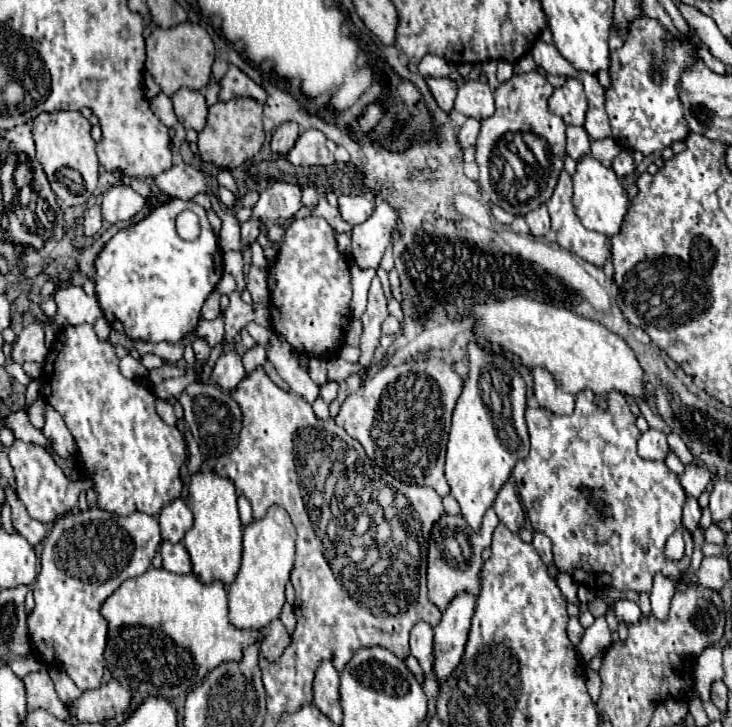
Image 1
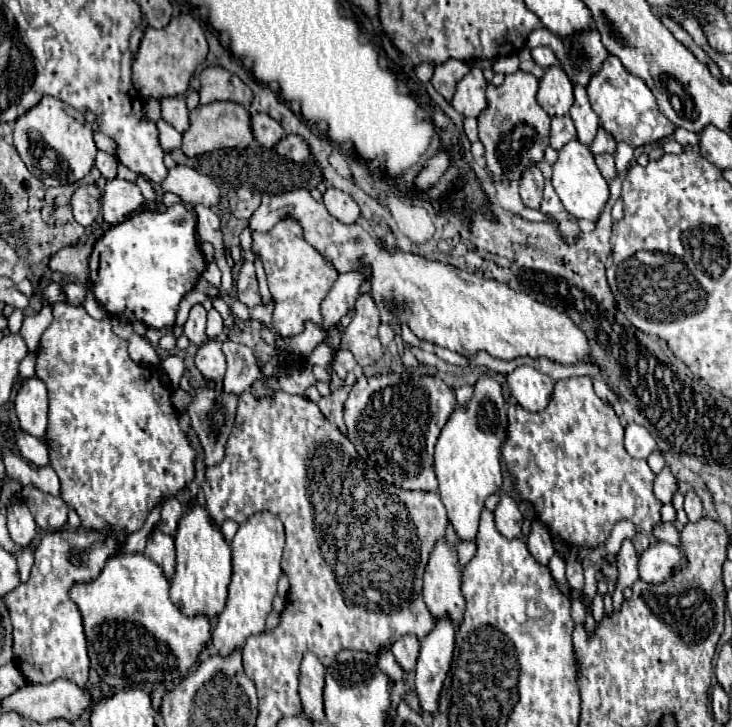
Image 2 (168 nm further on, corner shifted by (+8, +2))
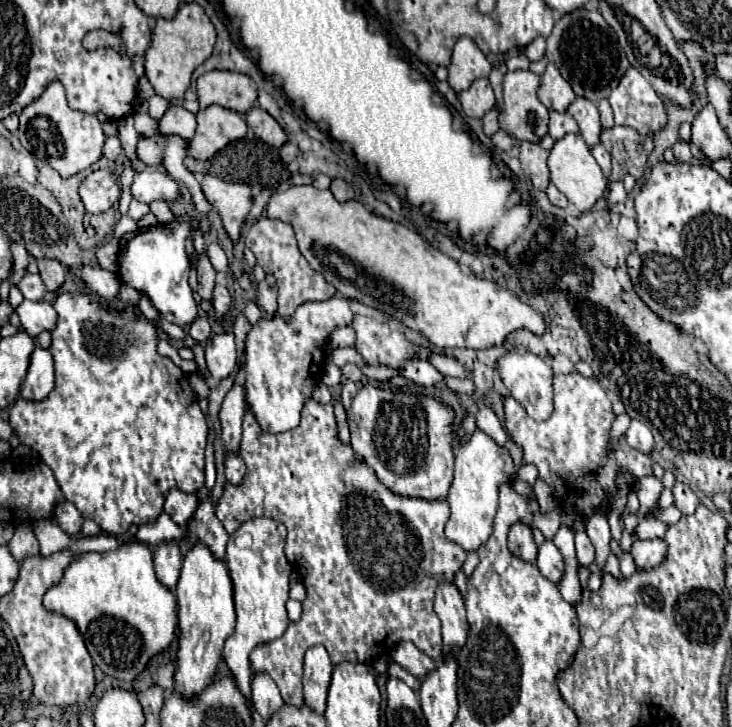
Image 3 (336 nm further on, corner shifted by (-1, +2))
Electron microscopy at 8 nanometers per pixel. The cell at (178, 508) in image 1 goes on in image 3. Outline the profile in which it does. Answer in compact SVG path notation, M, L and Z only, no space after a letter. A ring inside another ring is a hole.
M170 490L170 494L166 496L164 512L170 514L174 522L184 524L184 522L190 520L196 506L198 506L198 496L196 494L188 494L184 490Z

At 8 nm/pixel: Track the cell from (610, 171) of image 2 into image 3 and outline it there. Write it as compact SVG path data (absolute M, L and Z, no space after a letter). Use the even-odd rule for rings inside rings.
M596 144L596 146L590 148L590 152L592 152L592 156L596 158L598 166L602 168L604 176L608 176L608 174L610 174L610 154L608 154L608 150L606 150L602 144Z

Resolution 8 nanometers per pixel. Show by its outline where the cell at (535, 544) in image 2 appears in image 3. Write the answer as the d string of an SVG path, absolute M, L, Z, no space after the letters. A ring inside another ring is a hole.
M546 540L540 548L538 548L538 560L536 566L540 570L540 574L544 578L548 578L552 584L560 584L562 576L564 576L564 556L560 554L560 550L554 546L552 540Z

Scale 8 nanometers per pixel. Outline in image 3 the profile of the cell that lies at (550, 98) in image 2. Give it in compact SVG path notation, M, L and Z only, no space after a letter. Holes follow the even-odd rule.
M548 62L546 72L540 76L538 98L546 108L552 108L556 112L566 112L570 102L576 98L572 86L562 78L552 62Z

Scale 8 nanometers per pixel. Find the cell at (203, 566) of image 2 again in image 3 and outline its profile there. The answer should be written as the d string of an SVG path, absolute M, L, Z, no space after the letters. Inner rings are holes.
M196 544L182 562L180 580L176 586L178 600L178 652L174 684L182 688L184 698L194 698L204 692L218 670L222 646L234 632L236 614L232 600L232 580L222 560L216 560L204 544Z

